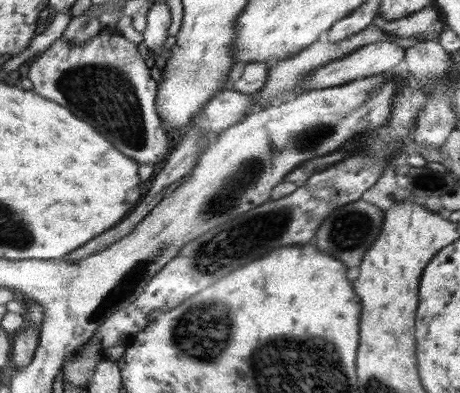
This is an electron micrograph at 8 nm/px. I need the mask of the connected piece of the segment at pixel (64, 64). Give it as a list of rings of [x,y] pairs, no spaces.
[[[103,27],[99,34],[85,43],[75,45],[67,39],[57,39],[29,67],[26,77],[32,81],[34,93],[69,109],[82,121],[98,129],[118,151],[126,153],[136,163],[154,166],[164,161],[171,150],[167,130],[156,111],[158,78],[156,66],[138,53],[137,45],[124,38],[116,28]]]

